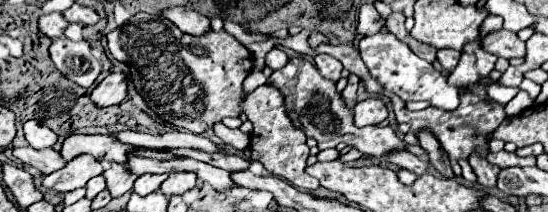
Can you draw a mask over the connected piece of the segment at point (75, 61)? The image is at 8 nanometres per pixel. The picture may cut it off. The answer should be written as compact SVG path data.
M54 40L50 46L50 58L68 80L76 82L82 88L90 88L102 70L100 62L92 56L90 44L86 40Z

